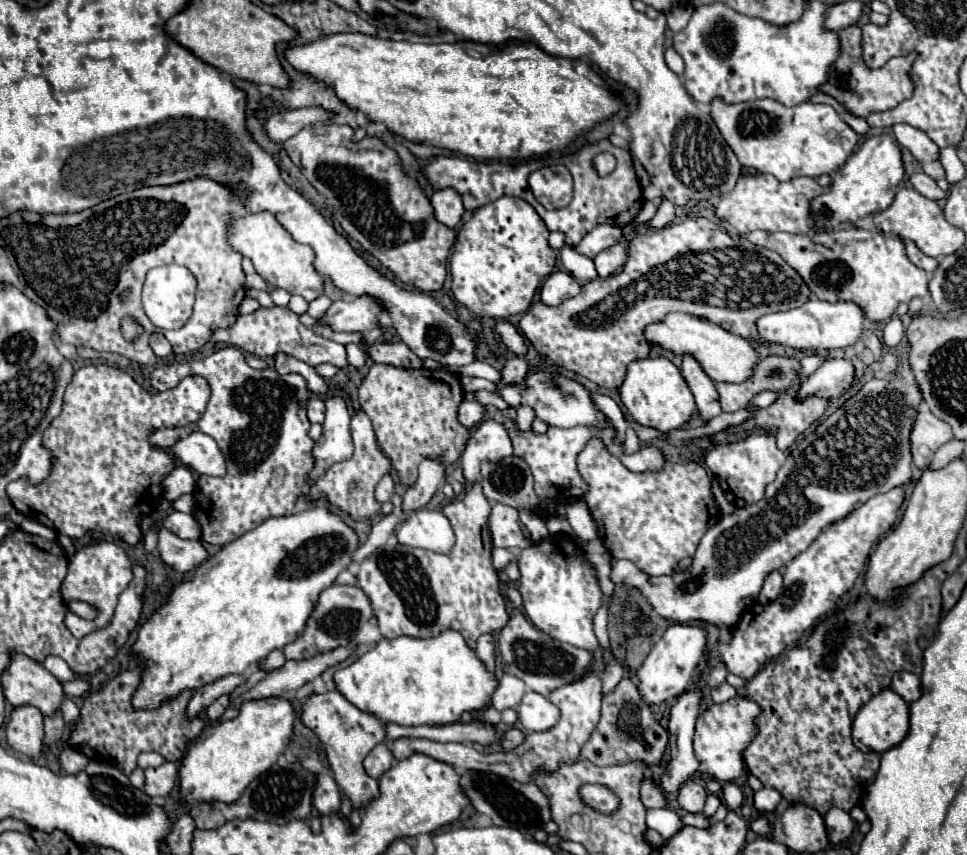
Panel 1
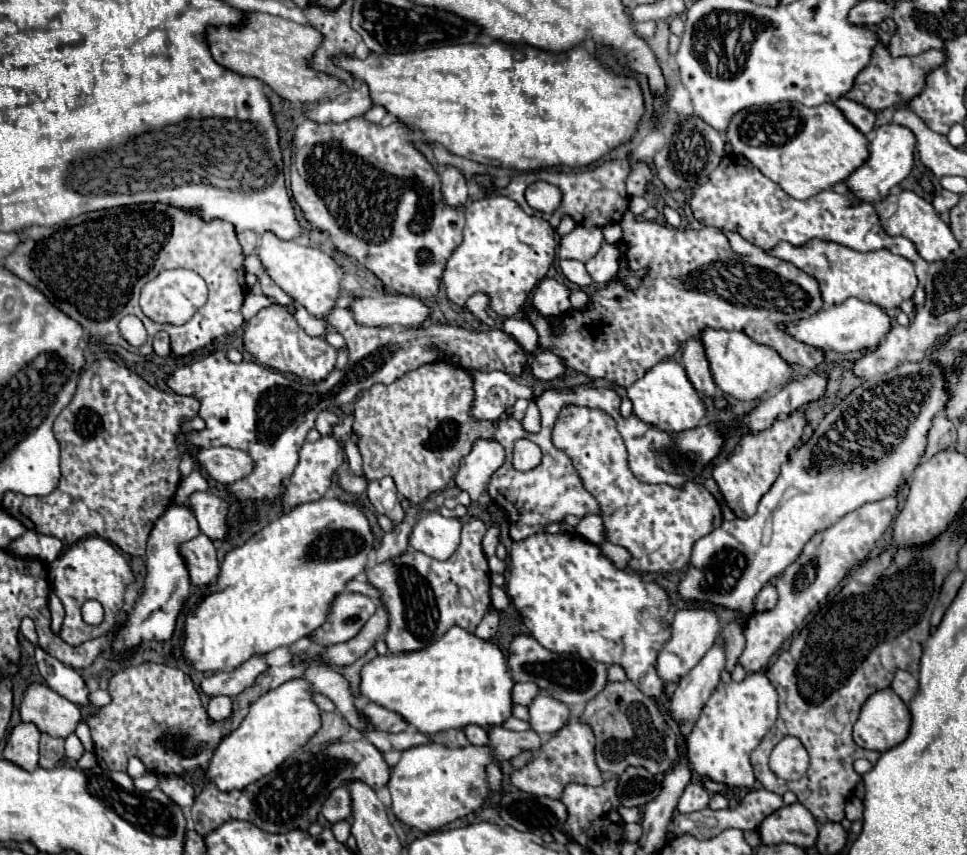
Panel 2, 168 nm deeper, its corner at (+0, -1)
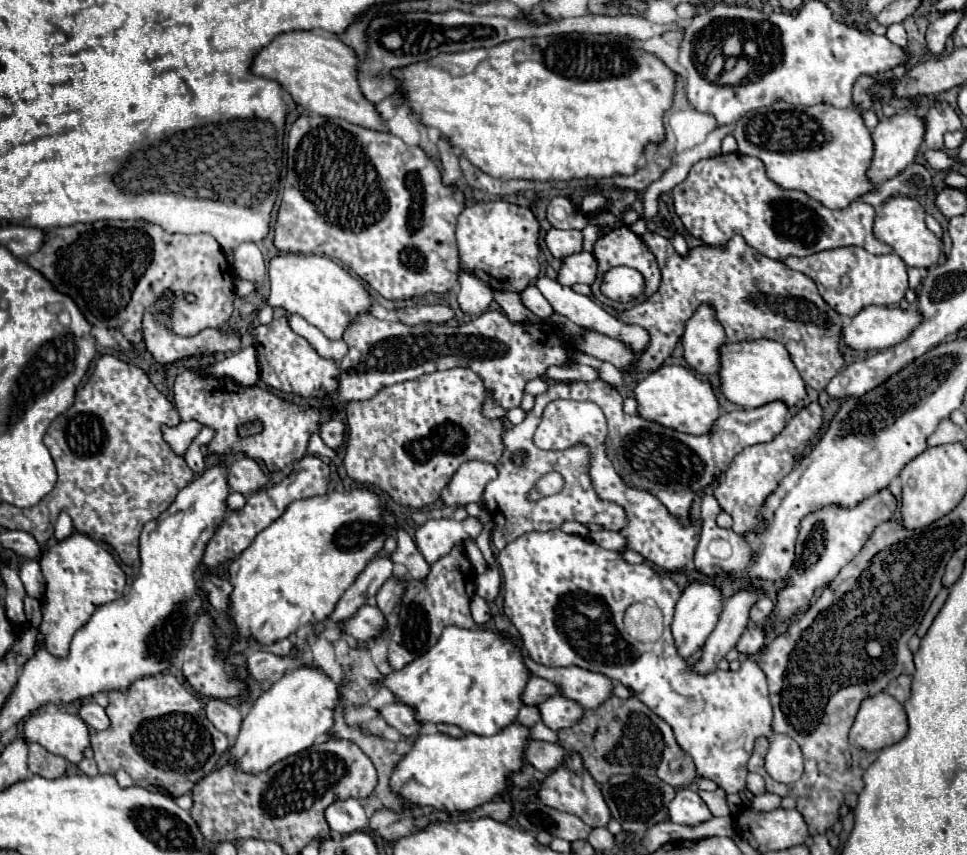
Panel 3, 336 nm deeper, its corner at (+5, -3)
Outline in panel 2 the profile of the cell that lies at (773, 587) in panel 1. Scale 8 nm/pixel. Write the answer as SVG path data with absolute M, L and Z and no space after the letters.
M764 585L762 591L758 593L756 601L754 601L754 609L756 611L770 611L778 601L778 593L774 585Z

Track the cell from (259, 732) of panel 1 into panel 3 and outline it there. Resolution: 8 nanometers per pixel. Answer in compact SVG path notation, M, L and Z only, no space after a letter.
M297 667L293 673L285 673L269 691L265 691L251 707L247 717L243 719L241 731L235 739L235 745L229 747L229 759L235 761L235 769L247 775L257 775L267 771L281 759L295 755L313 745L319 735L325 735L333 725L333 709L339 703L339 685L333 683L323 671L313 667Z

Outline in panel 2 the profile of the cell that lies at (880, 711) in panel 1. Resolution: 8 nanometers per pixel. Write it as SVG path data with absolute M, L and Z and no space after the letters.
M884 689L884 691L876 691L874 695L870 695L868 701L864 703L860 717L854 725L854 741L864 749L876 749L876 751L884 753L884 751L892 749L894 745L902 743L906 739L908 731L910 731L908 705L892 689Z

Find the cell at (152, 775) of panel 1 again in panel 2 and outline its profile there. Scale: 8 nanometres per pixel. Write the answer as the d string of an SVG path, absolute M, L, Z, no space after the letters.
M160 777L158 787L180 807L192 807L194 803L194 789L190 783L186 783L182 777Z

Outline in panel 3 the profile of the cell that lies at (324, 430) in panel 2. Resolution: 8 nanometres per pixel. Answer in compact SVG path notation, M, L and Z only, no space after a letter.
M329 419L327 423L321 425L319 429L319 435L323 439L323 443L331 449L337 449L341 443L343 443L343 435L345 435L345 427L341 421L337 419Z

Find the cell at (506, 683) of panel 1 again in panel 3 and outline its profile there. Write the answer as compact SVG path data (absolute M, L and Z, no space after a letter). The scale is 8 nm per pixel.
M531 675L531 679L527 681L525 691L521 693L521 701L523 701L523 705L539 705L553 695L557 695L555 685L551 685L549 681L545 681L541 677Z

